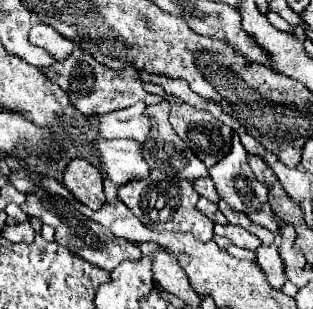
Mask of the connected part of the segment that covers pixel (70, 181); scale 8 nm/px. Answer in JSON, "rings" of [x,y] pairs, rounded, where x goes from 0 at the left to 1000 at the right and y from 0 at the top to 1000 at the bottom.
{"rings":[[[246,508],[214,534],[201,560],[201,599],[284,676],[316,676],[335,657],[329,566],[278,515]]]}

